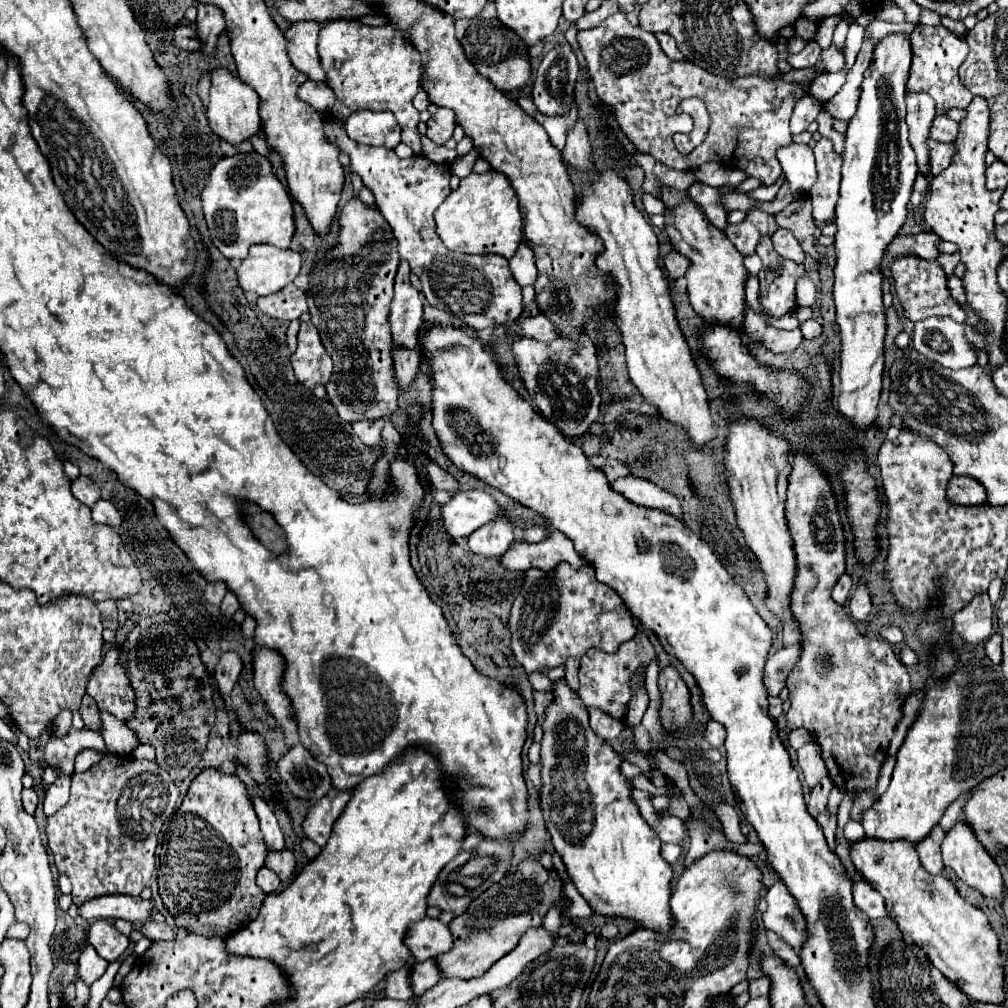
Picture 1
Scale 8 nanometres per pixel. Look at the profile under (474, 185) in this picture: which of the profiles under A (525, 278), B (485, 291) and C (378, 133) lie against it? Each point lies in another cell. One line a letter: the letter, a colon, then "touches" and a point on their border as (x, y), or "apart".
A: touches (517, 249)
B: touches (456, 250)
C: apart

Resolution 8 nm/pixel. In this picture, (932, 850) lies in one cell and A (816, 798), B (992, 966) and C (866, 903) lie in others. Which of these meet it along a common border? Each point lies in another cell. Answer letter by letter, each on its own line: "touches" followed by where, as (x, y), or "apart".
A: apart
B: touches (923, 865)
C: apart

